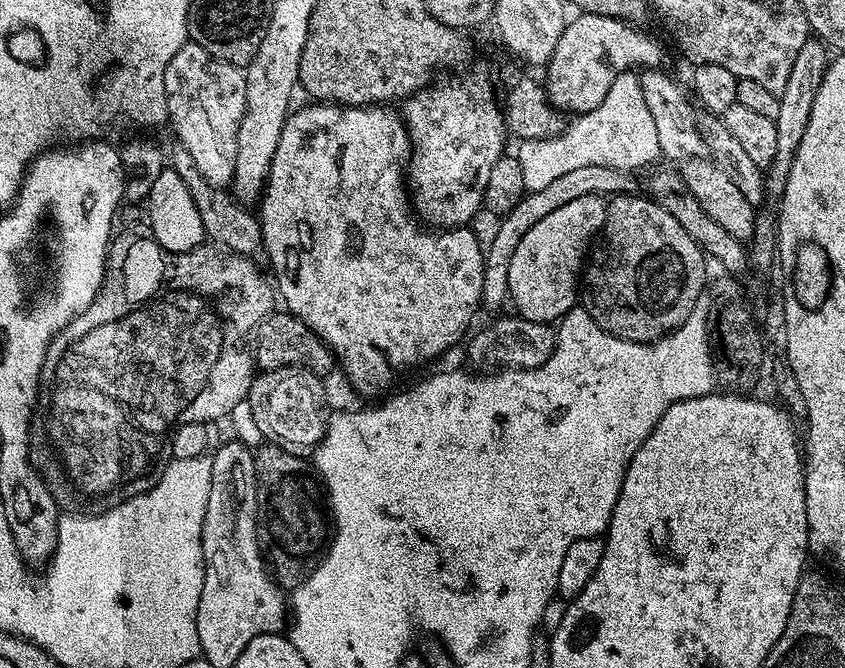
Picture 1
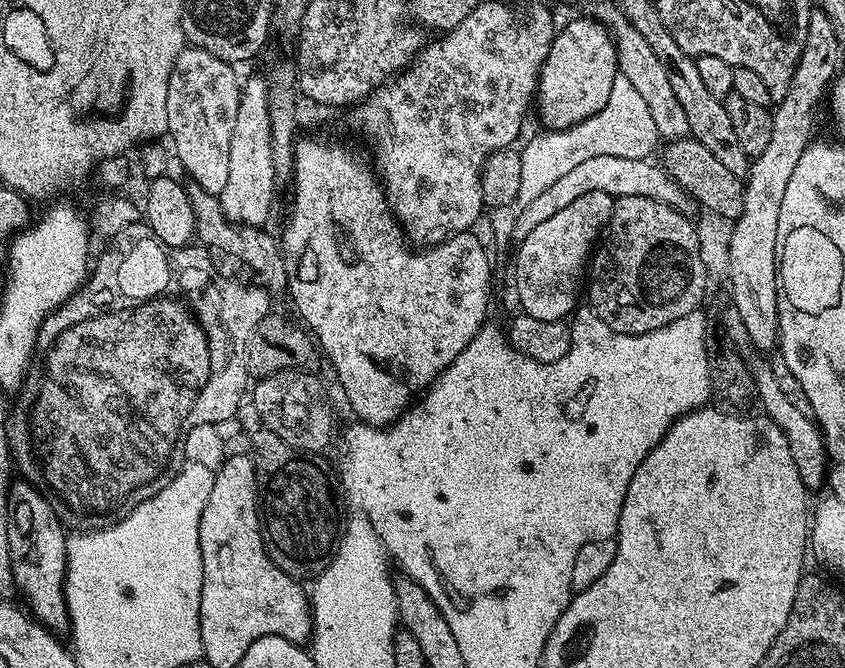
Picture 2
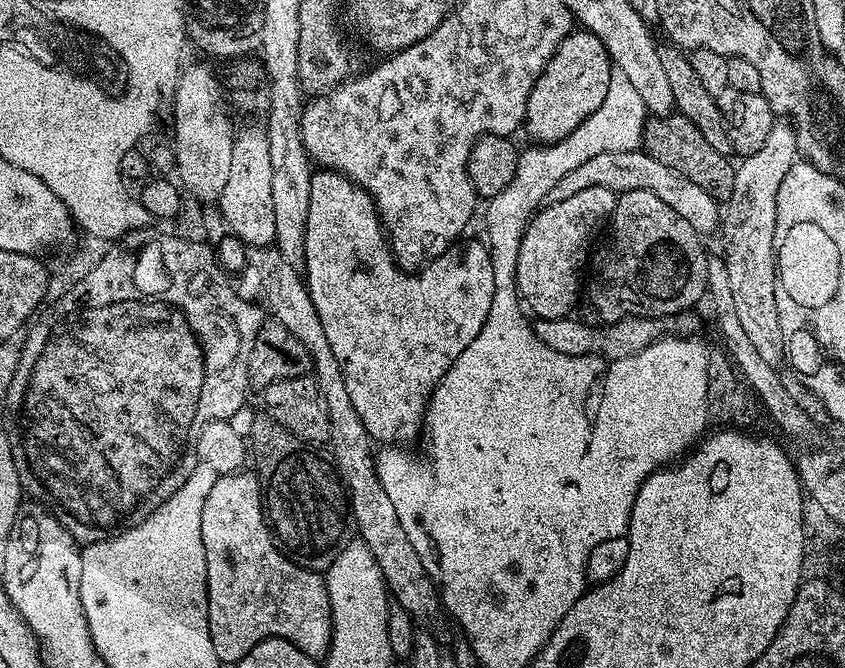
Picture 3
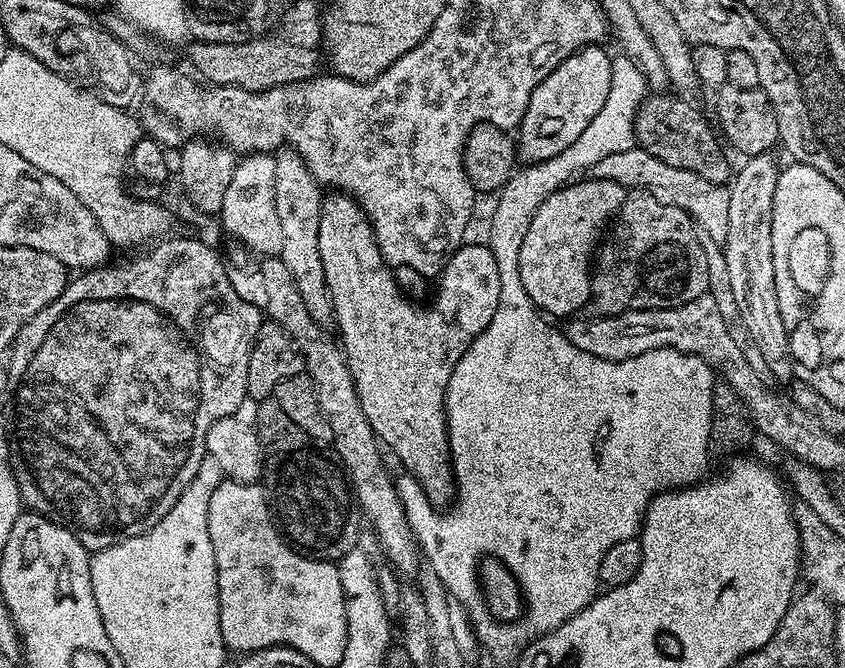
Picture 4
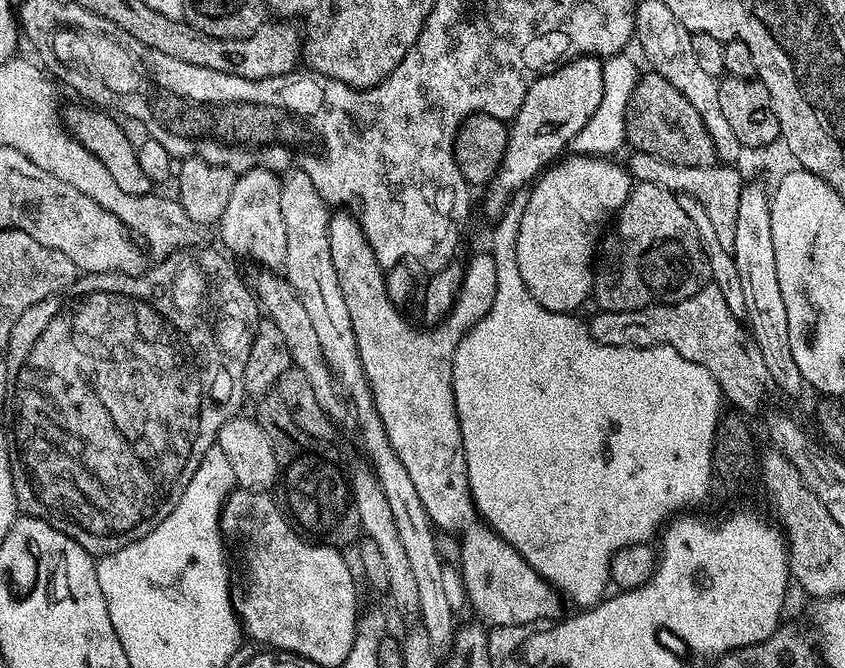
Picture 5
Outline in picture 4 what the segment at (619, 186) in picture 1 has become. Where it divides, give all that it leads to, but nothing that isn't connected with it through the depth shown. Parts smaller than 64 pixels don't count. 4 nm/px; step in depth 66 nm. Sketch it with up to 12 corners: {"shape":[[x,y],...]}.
{"shape":[[639,146],[594,162],[594,180],[678,206],[721,246],[730,191]]}

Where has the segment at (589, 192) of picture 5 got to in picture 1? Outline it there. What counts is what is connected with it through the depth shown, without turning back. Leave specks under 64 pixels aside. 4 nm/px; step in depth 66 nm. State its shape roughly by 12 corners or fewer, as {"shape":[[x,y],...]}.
{"shape":[[583,196],[522,234],[510,304],[552,324],[577,307],[605,197]]}

